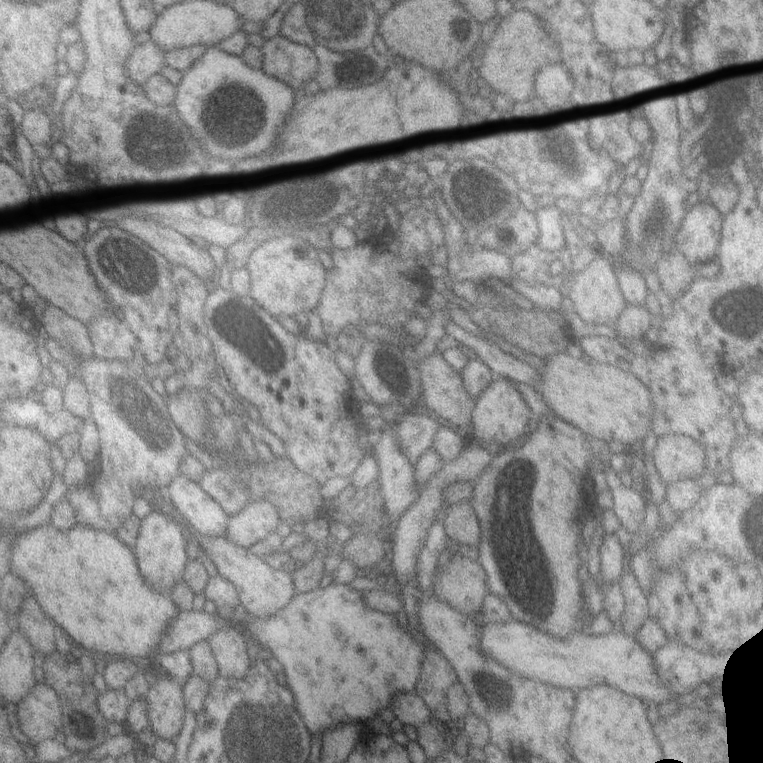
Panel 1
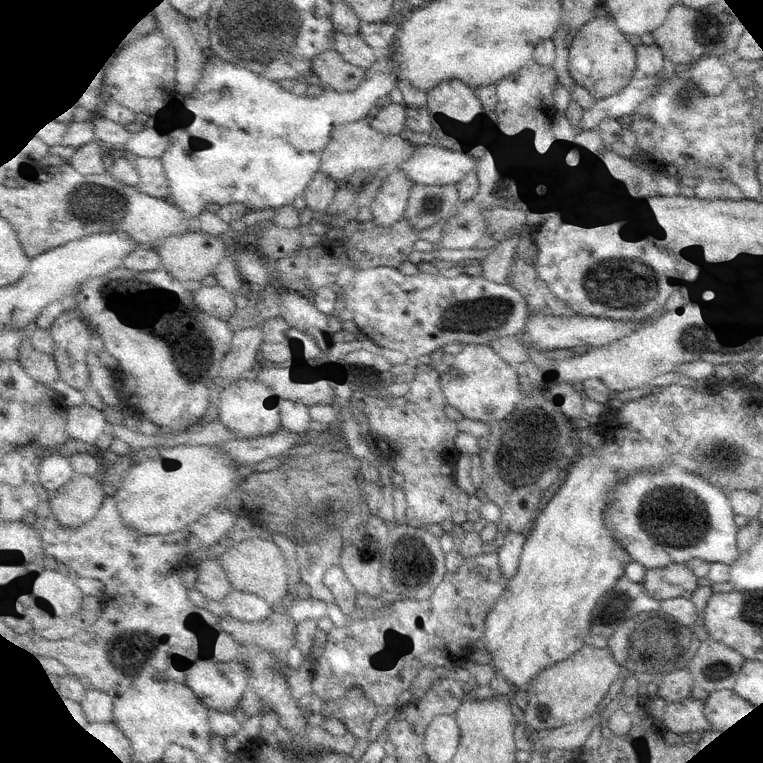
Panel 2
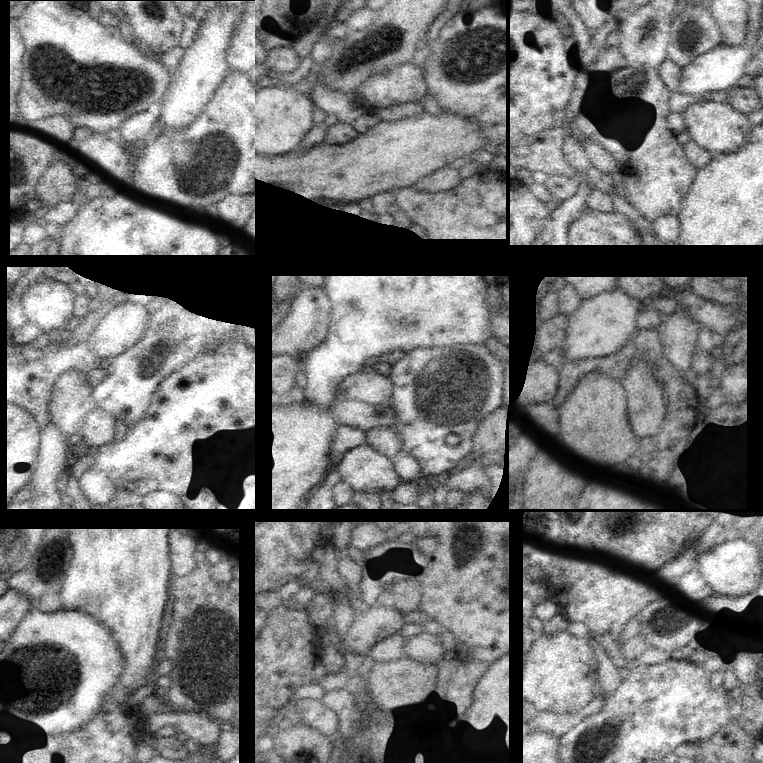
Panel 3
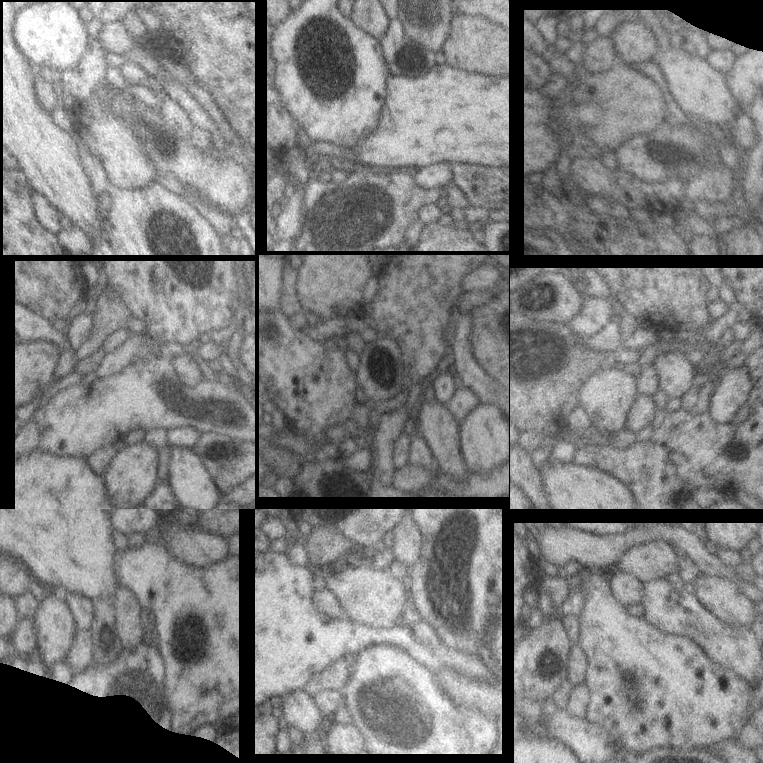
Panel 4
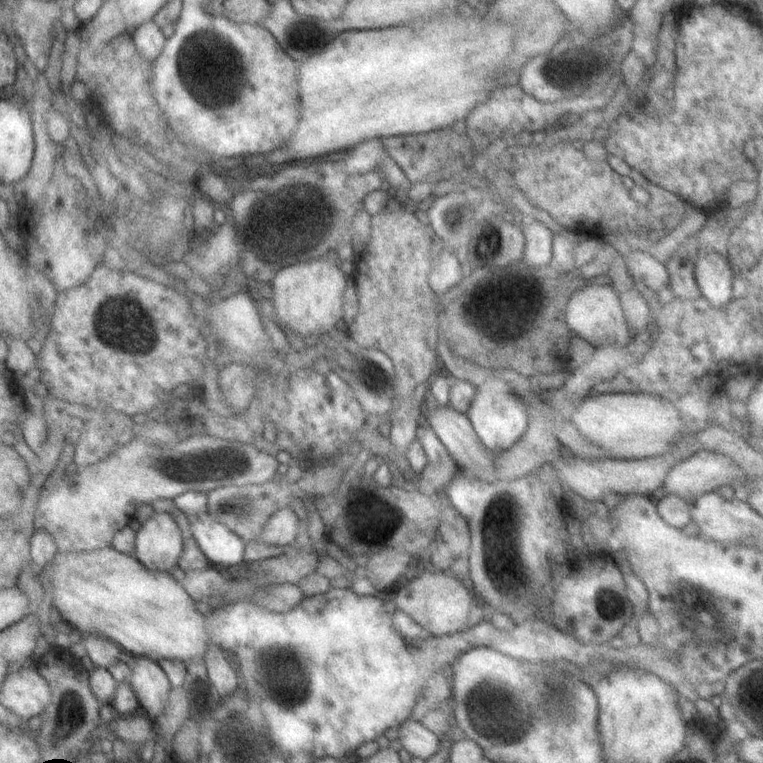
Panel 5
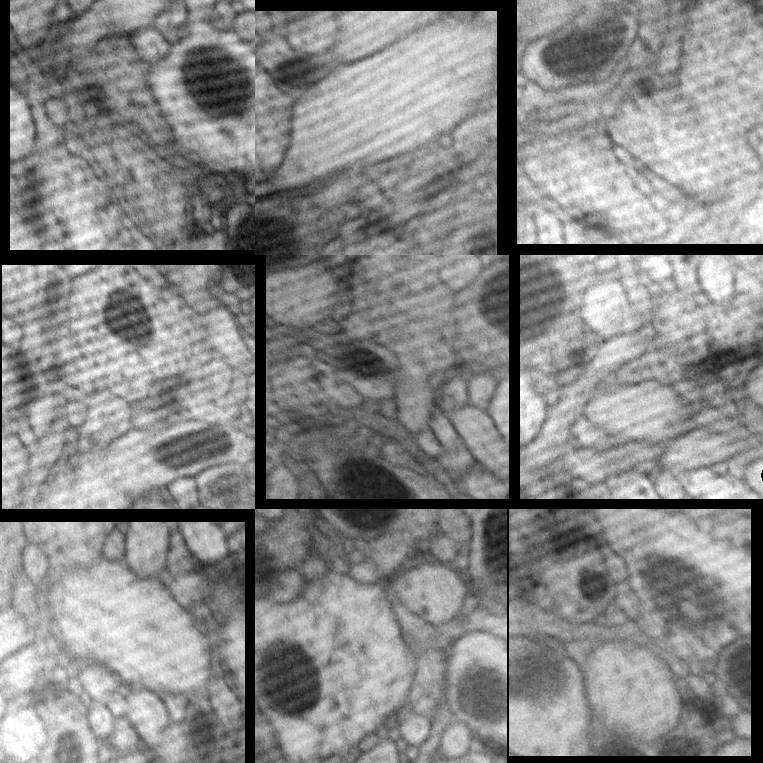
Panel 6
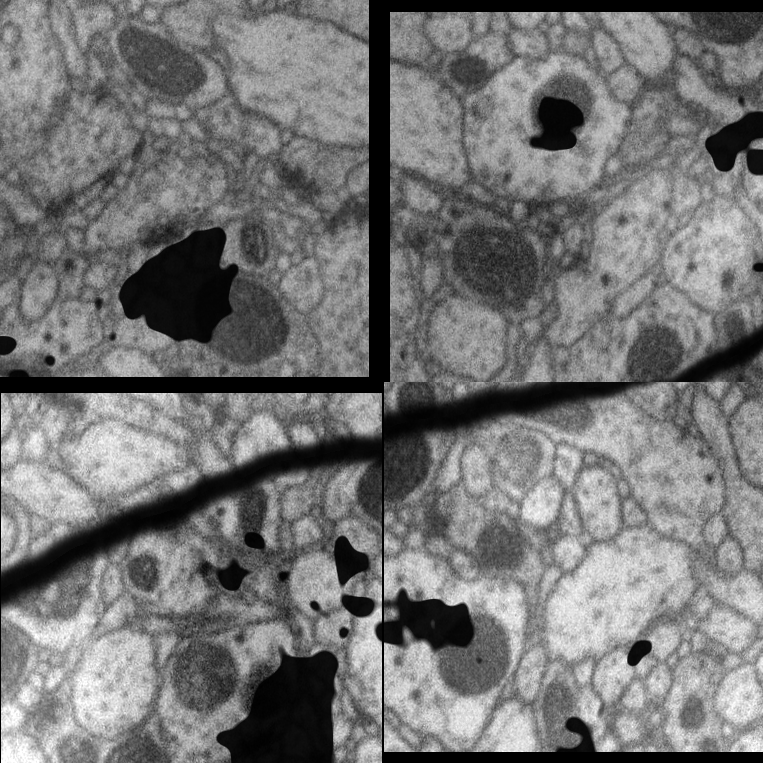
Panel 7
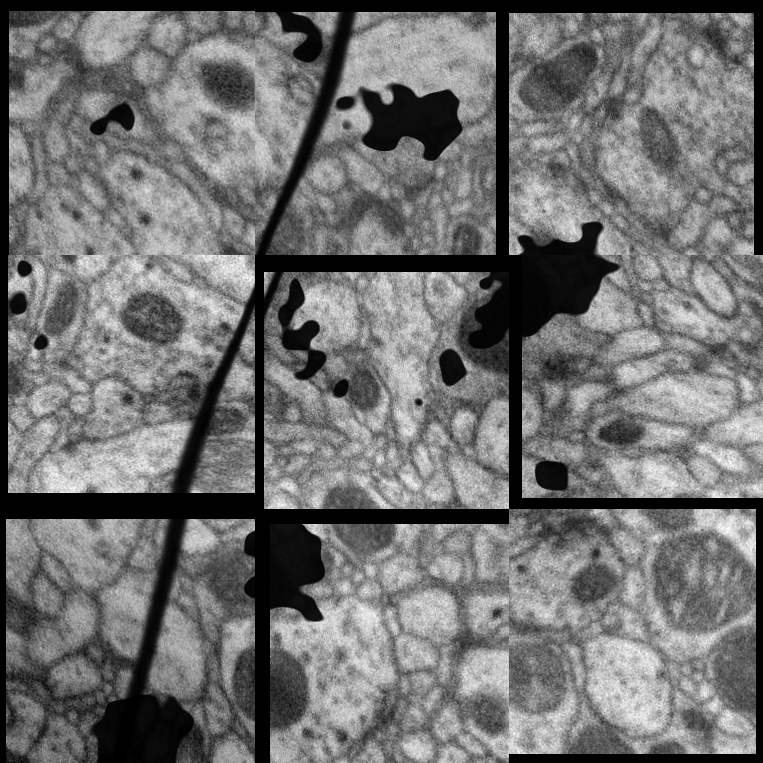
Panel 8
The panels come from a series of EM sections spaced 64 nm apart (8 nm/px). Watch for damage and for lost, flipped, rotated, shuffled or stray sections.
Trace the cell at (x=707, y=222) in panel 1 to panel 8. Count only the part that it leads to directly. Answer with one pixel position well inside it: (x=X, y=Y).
(x=712, y=288)

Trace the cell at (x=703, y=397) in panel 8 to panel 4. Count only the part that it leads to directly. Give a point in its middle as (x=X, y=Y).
(x=587, y=500)

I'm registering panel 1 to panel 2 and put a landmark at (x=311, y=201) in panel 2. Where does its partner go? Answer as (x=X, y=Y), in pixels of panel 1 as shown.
(x=319, y=570)

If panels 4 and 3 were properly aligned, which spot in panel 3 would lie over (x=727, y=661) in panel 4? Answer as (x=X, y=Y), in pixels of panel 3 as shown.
(x=188, y=340)

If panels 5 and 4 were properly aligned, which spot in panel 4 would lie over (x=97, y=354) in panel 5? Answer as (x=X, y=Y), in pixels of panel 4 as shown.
(x=157, y=268)

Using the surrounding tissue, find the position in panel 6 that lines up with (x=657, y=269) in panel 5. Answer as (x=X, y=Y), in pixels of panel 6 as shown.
(x=662, y=265)

